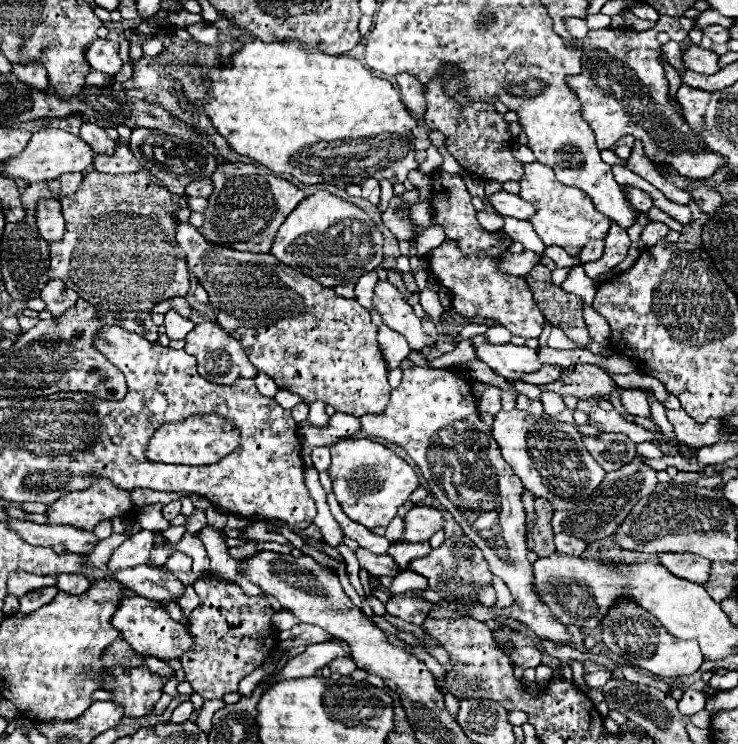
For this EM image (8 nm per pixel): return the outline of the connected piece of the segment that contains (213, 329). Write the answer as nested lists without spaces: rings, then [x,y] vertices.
[[[204,320],[204,322],[196,324],[194,330],[186,336],[184,350],[198,360],[198,374],[216,384],[228,386],[238,378],[256,378],[256,374],[258,374],[258,370],[248,362],[248,356],[244,354],[240,342],[236,342],[232,336],[228,336],[216,322]]]

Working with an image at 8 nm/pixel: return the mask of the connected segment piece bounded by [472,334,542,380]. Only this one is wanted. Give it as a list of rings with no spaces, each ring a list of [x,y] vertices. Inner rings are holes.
[[[484,334],[474,336],[472,346],[476,350],[476,356],[506,380],[520,380],[526,372],[534,372],[542,368],[538,360],[538,352],[528,346],[492,344],[484,340]]]

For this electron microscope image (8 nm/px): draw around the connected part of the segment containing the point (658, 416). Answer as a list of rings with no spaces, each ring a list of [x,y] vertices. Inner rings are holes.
[[[646,390],[648,392],[648,402],[651,408],[651,419],[659,425],[663,434],[667,436],[669,440],[676,443],[678,440],[676,438],[676,434],[674,432],[674,428],[672,424],[669,423],[666,417],[666,408],[650,394],[650,390]]]

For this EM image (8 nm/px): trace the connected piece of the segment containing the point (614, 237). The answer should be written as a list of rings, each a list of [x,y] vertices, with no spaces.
[[[616,224],[610,226],[608,236],[606,236],[604,240],[606,240],[606,248],[604,248],[602,258],[596,260],[596,262],[586,262],[586,264],[582,264],[584,272],[586,272],[594,282],[598,282],[604,272],[608,272],[608,270],[612,270],[616,264],[620,264],[620,262],[626,258],[628,246],[630,246],[630,238],[628,238],[626,230],[620,228],[620,226],[616,226]]]

